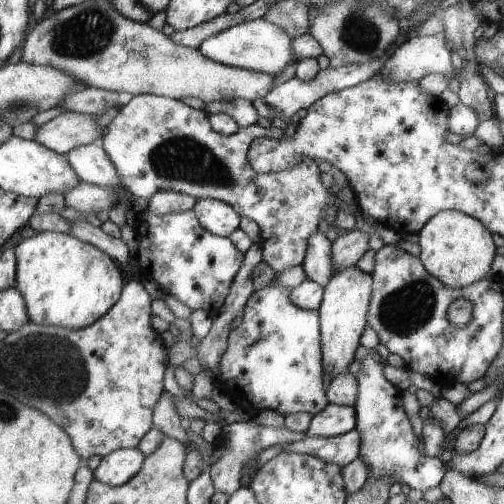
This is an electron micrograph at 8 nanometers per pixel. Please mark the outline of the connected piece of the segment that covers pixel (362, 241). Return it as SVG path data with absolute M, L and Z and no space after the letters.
M356 228L332 241L332 266L343 269L354 266L370 249L370 234Z

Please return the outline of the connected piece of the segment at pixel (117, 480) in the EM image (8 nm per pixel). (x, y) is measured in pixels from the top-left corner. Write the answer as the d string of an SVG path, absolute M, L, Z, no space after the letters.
M138 447L113 450L102 457L100 465L93 470L93 478L108 487L122 486L140 472L146 458Z

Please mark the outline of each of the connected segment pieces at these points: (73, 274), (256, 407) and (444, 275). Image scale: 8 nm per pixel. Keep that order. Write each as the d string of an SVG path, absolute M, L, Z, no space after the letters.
M39 232L30 238L21 240L15 248L15 255L17 258L15 287L26 299L27 312L30 315L31 322L35 322L36 324L63 326L64 328L71 328L72 330L80 330L86 328L86 326L94 324L94 322L98 321L99 318L102 318L104 314L110 312L110 310L114 308L116 302L119 301L119 298L123 296L123 290L125 289L124 276L122 276L122 270L118 268L118 264L116 264L116 268L114 268L114 259L111 255L106 254L103 250L100 250L100 247L94 246L93 244L88 244L87 242L82 242L79 238L74 238L71 234Z
M265 286L250 295L242 322L228 334L228 348L220 358L215 384L224 392L234 392L234 400L249 415L276 410L283 415L305 412L314 416L330 404L322 381L322 344L319 310L296 306L286 286Z
M443 210L435 214L419 232L419 258L427 271L440 282L455 289L466 288L490 277L490 268L497 255L492 236L480 219L457 210Z

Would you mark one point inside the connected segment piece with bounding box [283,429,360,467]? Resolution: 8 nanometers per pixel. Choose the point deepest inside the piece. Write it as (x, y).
(343, 449)

